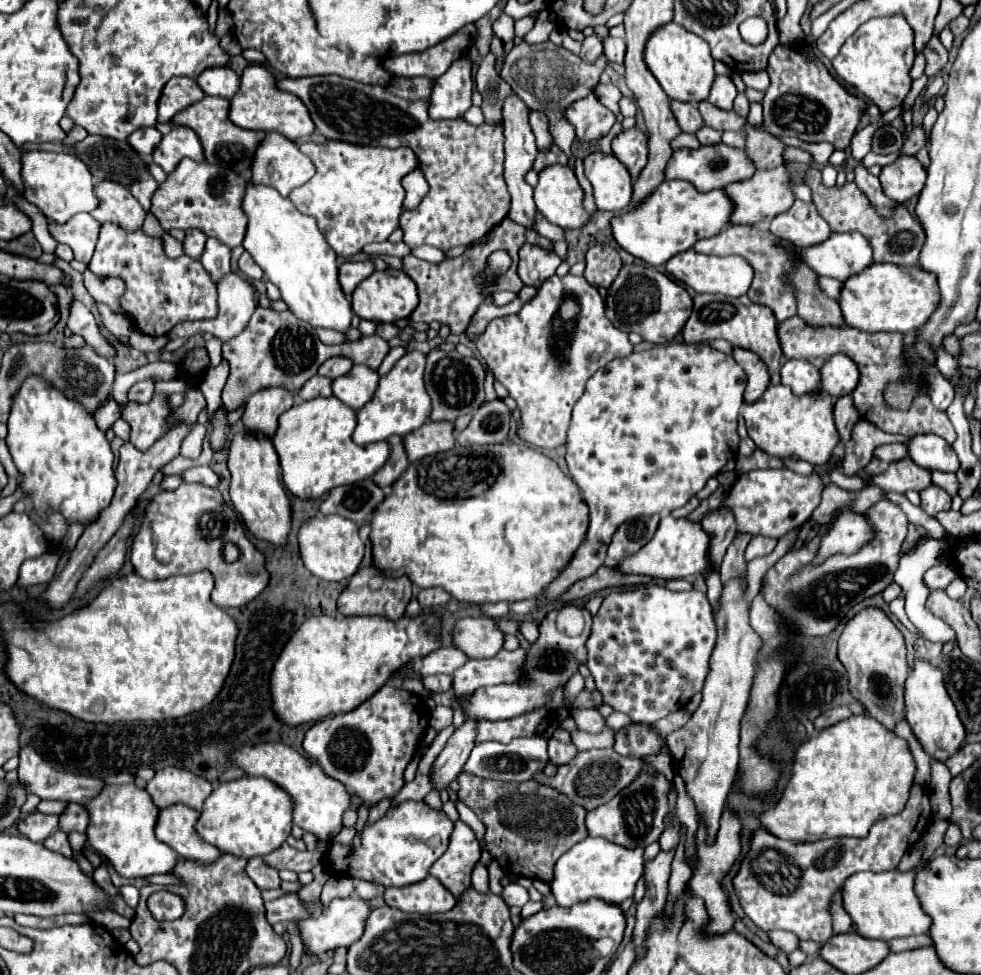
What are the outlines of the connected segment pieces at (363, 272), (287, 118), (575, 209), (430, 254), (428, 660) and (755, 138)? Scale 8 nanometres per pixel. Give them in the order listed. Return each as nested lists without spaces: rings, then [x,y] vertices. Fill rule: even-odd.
[[[371,259],[365,261],[345,261],[339,267],[339,283],[347,295],[347,299],[351,299],[351,293],[355,291],[355,287],[367,279],[371,273],[375,271],[375,265]]]
[[[249,65],[243,75],[241,75],[241,85],[237,95],[231,99],[229,107],[229,119],[243,129],[253,129],[253,131],[277,131],[285,135],[291,141],[303,141],[309,139],[313,133],[313,121],[309,117],[307,107],[291,93],[275,89],[275,77],[267,67],[263,65]]]
[[[549,165],[539,171],[535,187],[535,205],[539,213],[553,225],[575,229],[589,221],[583,205],[583,189],[577,183],[573,169],[565,165]]]
[[[421,245],[414,248],[411,253],[419,259],[423,259],[431,263],[440,263],[446,258],[444,252],[429,245]]]
[[[443,647],[421,659],[421,675],[435,675],[435,673],[453,675],[453,671],[457,671],[457,667],[463,667],[467,661],[469,657],[461,655],[457,647]]]
[[[745,123],[745,133],[747,133],[747,145],[745,145],[745,153],[749,155],[749,159],[753,159],[753,165],[757,169],[771,169],[771,167],[779,167],[783,163],[783,143],[777,141],[775,137],[771,137],[765,131],[753,129],[753,125]]]

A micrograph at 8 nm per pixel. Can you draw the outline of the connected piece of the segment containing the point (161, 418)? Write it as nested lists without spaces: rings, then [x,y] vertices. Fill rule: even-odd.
[[[153,395],[145,405],[129,401],[119,409],[121,419],[131,425],[131,443],[141,451],[149,449],[167,429],[165,417],[169,415],[169,407],[165,395]]]

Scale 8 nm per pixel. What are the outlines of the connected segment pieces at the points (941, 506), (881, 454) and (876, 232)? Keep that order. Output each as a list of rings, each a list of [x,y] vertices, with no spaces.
[[[931,485],[925,491],[921,491],[921,509],[929,517],[935,517],[941,511],[949,511],[951,509],[951,495],[947,495],[947,491],[941,491],[941,487]]]
[[[881,445],[875,449],[875,457],[877,459],[883,459],[885,465],[889,463],[897,463],[899,459],[905,459],[909,453],[907,453],[907,447],[905,445]]]
[[[809,167],[803,175],[805,185],[809,185],[813,193],[813,203],[821,217],[829,223],[831,231],[859,231],[873,247],[873,261],[877,263],[893,263],[913,267],[919,261],[919,251],[925,241],[925,233],[917,219],[913,219],[903,205],[897,207],[897,213],[891,219],[877,217],[875,209],[871,207],[869,199],[859,191],[855,183],[845,183],[841,187],[825,187],[821,181],[821,171],[817,167]]]

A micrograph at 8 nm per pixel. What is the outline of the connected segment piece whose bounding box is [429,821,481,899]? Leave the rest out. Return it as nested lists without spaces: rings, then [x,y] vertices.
[[[457,821],[449,839],[449,849],[433,863],[429,875],[437,877],[441,885],[445,885],[445,889],[461,899],[463,891],[471,887],[471,873],[479,863],[479,857],[481,847],[473,829],[463,821]]]

